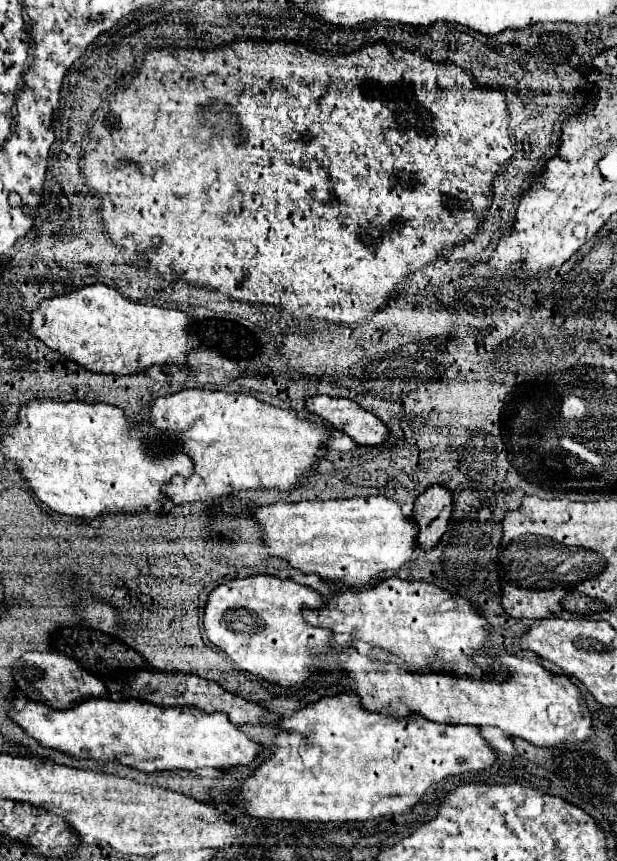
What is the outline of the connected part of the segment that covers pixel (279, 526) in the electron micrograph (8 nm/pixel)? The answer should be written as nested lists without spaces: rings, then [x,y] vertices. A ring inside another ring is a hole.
[[[383,495],[337,499],[337,501],[299,501],[299,503],[273,503],[249,511],[261,531],[261,541],[271,557],[287,561],[303,573],[317,573],[323,579],[339,581],[353,587],[369,587],[385,573],[393,573],[417,555],[417,527],[411,517],[403,517],[401,505]]]

